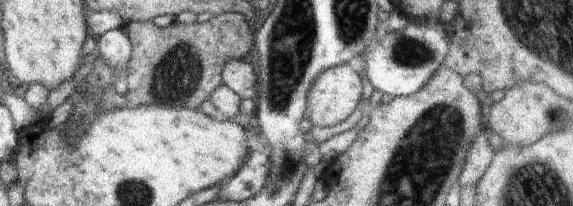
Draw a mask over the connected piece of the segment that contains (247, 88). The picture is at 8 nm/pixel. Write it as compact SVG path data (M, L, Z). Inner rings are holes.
M244 59L229 60L223 66L221 82L238 94L241 99L254 99L258 96L257 92L258 75L255 73L254 66Z

